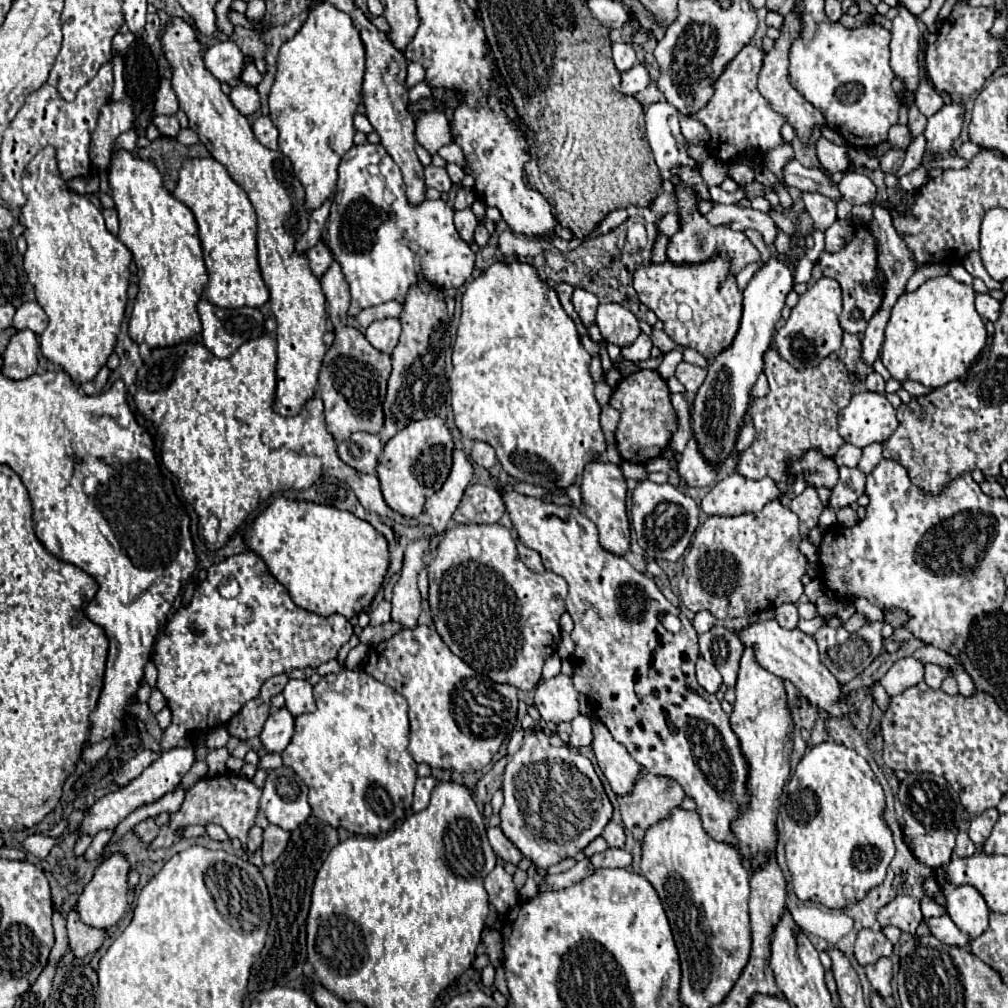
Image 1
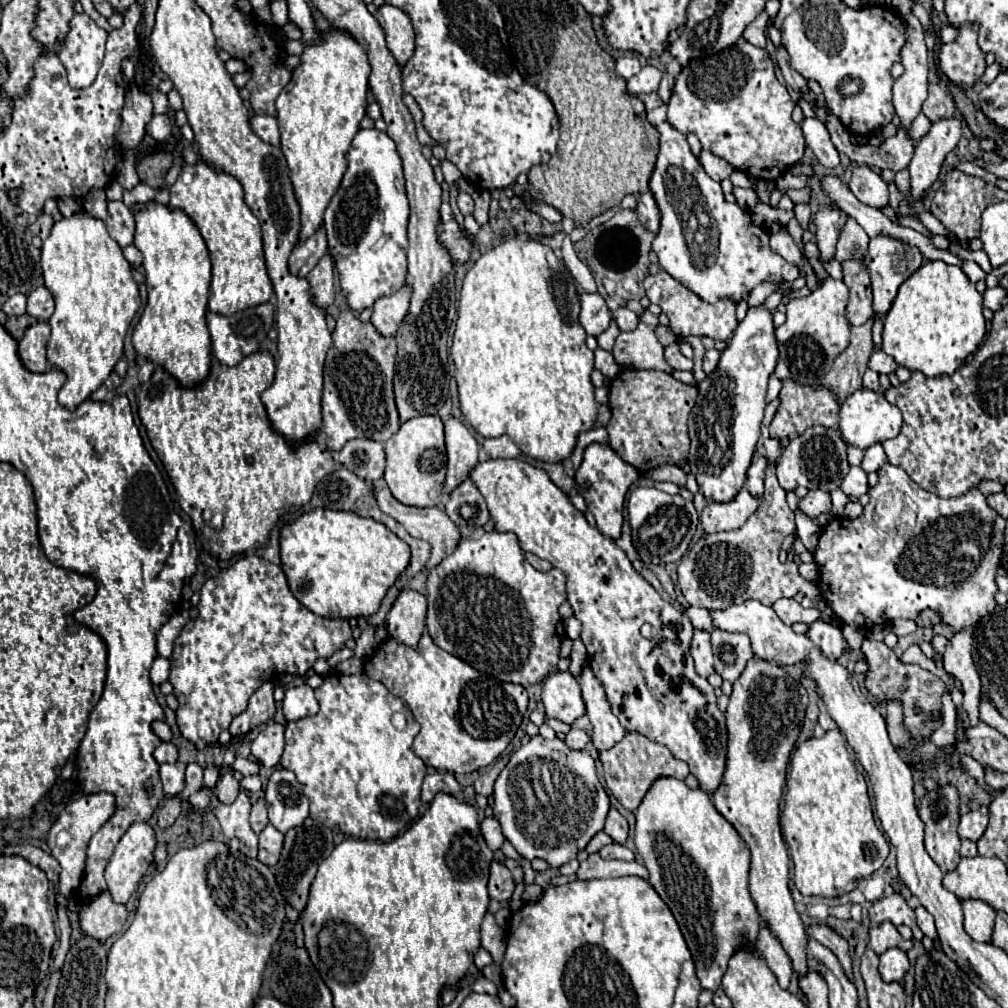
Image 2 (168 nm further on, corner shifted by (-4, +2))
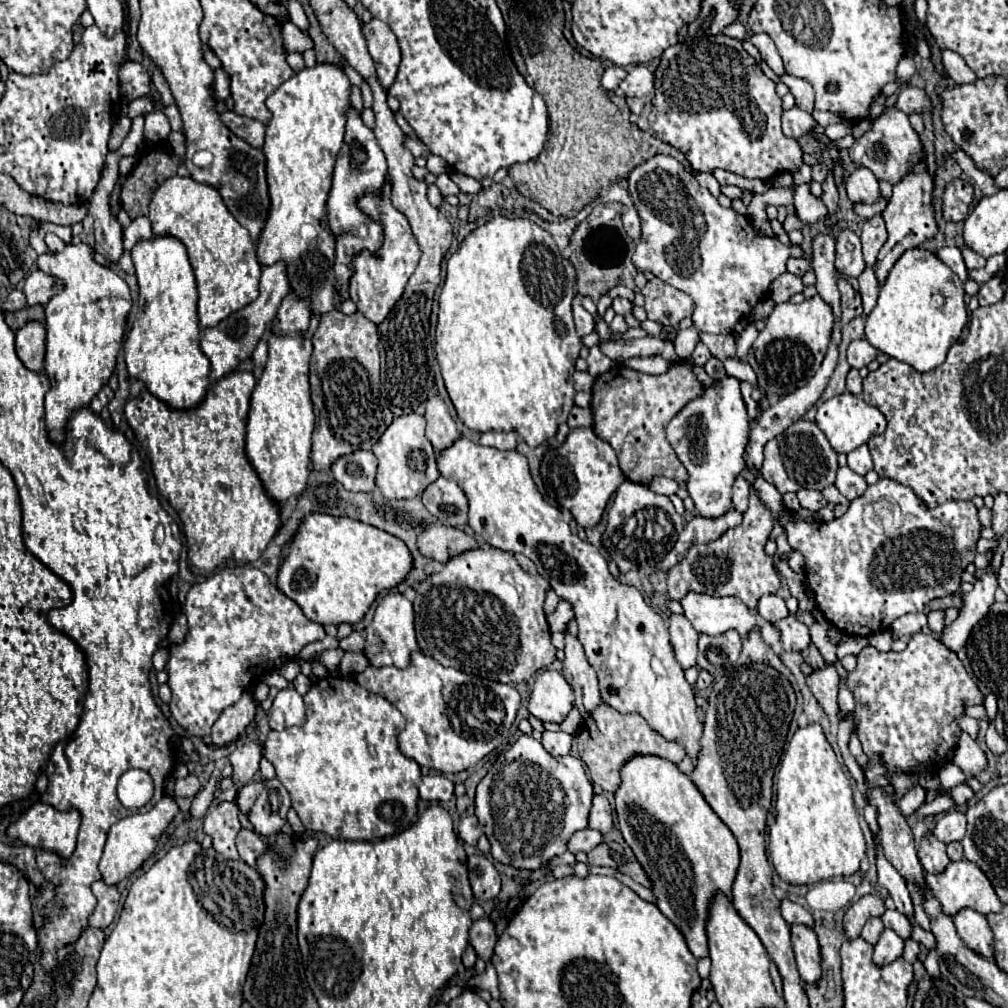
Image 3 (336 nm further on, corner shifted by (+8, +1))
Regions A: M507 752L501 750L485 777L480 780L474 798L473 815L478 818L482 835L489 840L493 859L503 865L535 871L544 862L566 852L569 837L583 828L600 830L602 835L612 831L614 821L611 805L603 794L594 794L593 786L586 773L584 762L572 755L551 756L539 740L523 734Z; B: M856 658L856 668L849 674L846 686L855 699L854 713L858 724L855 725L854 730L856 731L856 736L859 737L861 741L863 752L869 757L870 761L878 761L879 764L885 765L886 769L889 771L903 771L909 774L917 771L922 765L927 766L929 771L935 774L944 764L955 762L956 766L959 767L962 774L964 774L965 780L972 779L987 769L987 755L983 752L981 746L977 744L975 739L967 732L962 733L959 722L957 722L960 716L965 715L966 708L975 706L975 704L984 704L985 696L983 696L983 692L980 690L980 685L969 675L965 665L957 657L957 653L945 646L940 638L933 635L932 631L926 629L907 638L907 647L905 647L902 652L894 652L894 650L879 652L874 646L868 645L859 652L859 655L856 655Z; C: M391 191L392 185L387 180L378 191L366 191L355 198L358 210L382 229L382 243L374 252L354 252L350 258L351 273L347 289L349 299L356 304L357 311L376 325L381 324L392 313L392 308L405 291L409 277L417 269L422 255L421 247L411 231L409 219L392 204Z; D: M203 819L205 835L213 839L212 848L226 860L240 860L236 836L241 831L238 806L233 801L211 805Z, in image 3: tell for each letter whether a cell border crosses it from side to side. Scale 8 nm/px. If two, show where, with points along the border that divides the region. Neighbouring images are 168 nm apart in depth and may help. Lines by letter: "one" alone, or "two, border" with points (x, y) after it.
A: two, border (594, 794), (587, 816), (588, 826)
B: two, border (963, 733), (958, 739), (953, 755), (955, 761)
C: one
D: one

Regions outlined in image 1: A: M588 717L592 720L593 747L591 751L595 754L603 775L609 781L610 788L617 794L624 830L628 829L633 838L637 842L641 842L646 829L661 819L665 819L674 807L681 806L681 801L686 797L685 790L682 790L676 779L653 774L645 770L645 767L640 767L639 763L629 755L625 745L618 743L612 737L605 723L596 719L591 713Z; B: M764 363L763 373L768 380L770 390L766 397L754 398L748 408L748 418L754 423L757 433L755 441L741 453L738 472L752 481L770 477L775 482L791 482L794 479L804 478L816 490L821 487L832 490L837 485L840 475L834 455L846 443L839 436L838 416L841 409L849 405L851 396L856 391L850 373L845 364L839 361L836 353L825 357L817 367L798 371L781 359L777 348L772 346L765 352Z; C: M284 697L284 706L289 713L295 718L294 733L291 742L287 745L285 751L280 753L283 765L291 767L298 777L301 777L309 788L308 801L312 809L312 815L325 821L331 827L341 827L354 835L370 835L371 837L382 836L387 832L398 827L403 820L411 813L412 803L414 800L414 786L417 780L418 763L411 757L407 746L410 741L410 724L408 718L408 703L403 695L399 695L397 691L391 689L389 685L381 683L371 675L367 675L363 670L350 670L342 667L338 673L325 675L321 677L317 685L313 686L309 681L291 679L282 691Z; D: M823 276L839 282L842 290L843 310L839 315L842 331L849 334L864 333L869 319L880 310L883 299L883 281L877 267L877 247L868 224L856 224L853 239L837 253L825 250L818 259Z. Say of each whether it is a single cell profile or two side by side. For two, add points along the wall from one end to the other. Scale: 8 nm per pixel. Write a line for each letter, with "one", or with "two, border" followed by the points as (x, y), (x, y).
A: two, border (640, 767), (634, 778), (632, 789), (624, 794), (617, 795)
B: two, border (833, 457), (823, 454), (814, 447), (807, 449), (784, 468), (791, 480)
C: two, border (313, 687), (311, 691), (315, 709), (294, 717)
D: one

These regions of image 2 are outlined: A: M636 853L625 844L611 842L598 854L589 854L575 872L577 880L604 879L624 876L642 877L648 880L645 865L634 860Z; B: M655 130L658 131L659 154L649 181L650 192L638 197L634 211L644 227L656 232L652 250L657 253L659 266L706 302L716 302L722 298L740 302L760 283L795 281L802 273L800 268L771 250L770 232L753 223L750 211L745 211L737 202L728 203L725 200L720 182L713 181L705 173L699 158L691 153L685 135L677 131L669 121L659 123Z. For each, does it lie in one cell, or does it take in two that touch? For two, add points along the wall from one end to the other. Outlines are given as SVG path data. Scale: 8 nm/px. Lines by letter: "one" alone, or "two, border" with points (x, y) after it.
A: two, border (597, 854), (605, 858), (634, 860)
B: two, border (650, 191), (660, 211), (658, 232)

